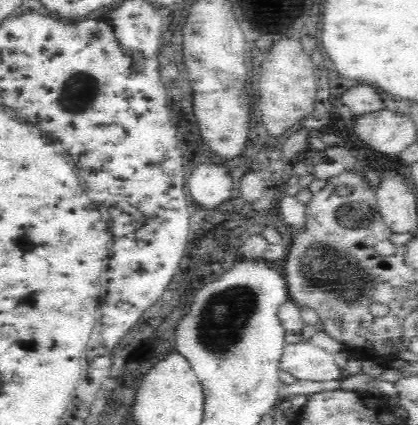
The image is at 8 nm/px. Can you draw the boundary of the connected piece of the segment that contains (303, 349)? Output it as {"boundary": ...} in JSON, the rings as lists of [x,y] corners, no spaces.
{"boundary":[[[305,340],[302,343],[287,343],[281,358],[280,370],[289,372],[299,381],[341,381],[345,377],[345,372],[335,362],[333,355]]]}

